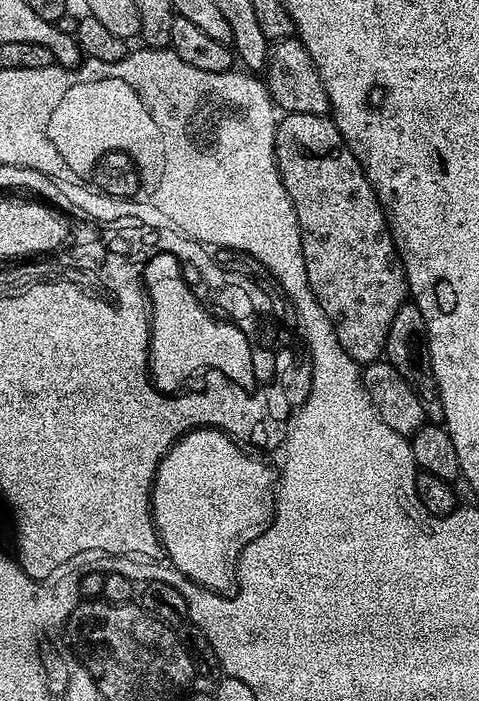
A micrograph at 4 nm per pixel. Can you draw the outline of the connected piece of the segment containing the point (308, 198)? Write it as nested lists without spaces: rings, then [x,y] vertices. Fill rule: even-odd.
[[[289,112],[279,117],[276,125],[276,137],[274,138],[274,150],[276,151],[276,165],[280,171],[280,181],[282,186],[286,186],[286,194],[290,194],[290,202],[296,211],[296,217],[300,223],[300,237],[302,238],[302,254],[306,262],[306,278],[310,278],[310,290],[314,290],[314,298],[322,310],[326,310],[326,318],[334,326],[334,334],[338,334],[338,342],[342,342],[342,350],[350,354],[356,363],[367,366],[384,356],[386,346],[386,334],[390,334],[390,322],[394,322],[394,314],[398,314],[400,307],[409,299],[408,279],[404,273],[404,267],[400,261],[400,255],[396,253],[396,247],[392,241],[392,231],[388,229],[388,220],[384,217],[384,208],[380,205],[380,200],[374,194],[358,158],[346,146],[342,134],[336,129],[336,123],[328,116],[318,114],[298,114]]]

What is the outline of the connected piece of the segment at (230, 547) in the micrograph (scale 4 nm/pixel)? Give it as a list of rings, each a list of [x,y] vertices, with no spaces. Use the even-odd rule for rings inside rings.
[[[192,429],[191,432],[185,433],[172,445],[171,450],[164,456],[163,461],[159,464],[156,472],[155,482],[152,488],[152,519],[156,522],[156,532],[160,536],[163,555],[166,557],[167,563],[173,564],[182,574],[186,574],[188,580],[192,580],[192,574],[202,574],[198,568],[200,566],[212,566],[212,556],[214,554],[228,554],[228,556],[240,556],[238,554],[238,536],[252,536],[257,539],[256,532],[261,532],[260,528],[264,528],[264,524],[274,518],[276,513],[276,489],[274,487],[274,479],[264,472],[264,468],[260,468],[260,458],[255,455],[247,456],[245,449],[238,445],[228,435],[223,432],[210,432],[207,429]],[[260,492],[264,492],[264,496],[268,496],[266,500],[256,500],[256,496],[260,496]]]

